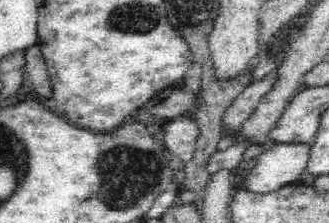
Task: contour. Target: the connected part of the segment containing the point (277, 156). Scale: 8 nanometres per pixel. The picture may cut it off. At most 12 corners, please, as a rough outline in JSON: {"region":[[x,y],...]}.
{"region":[[275,144],[236,190],[268,194],[297,183],[310,144]]}

